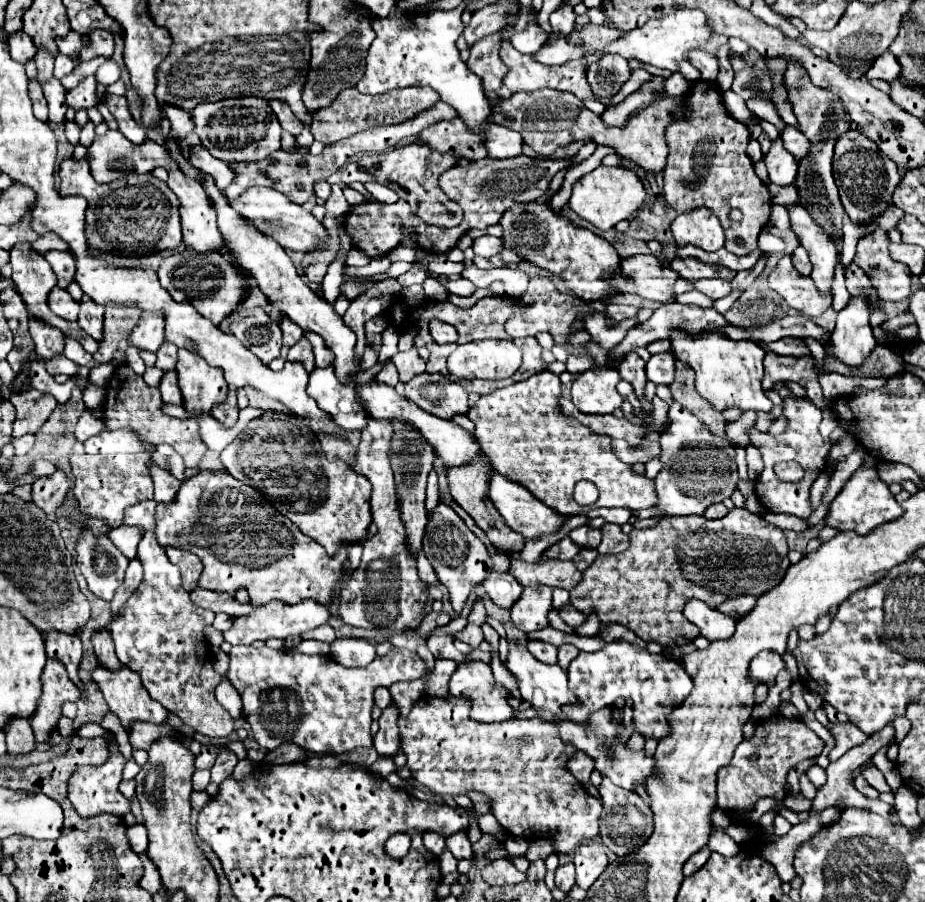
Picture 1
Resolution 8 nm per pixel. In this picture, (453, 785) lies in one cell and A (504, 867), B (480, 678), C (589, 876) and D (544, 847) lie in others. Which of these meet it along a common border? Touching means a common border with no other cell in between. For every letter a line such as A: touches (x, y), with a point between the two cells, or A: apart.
A: apart
B: touches (470, 709)
C: touches (583, 842)
D: touches (544, 839)

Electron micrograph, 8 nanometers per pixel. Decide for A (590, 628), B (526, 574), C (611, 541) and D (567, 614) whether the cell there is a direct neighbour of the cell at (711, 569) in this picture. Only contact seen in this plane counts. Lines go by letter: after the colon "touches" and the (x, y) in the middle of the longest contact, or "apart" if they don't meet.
A: touches (597, 617)
B: touches (578, 582)
C: touches (618, 552)
D: touches (578, 609)

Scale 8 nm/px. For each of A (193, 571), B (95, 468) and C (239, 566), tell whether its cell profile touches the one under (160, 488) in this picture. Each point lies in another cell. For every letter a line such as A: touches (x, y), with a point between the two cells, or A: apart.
A: apart
B: touches (152, 479)
C: touches (175, 496)

